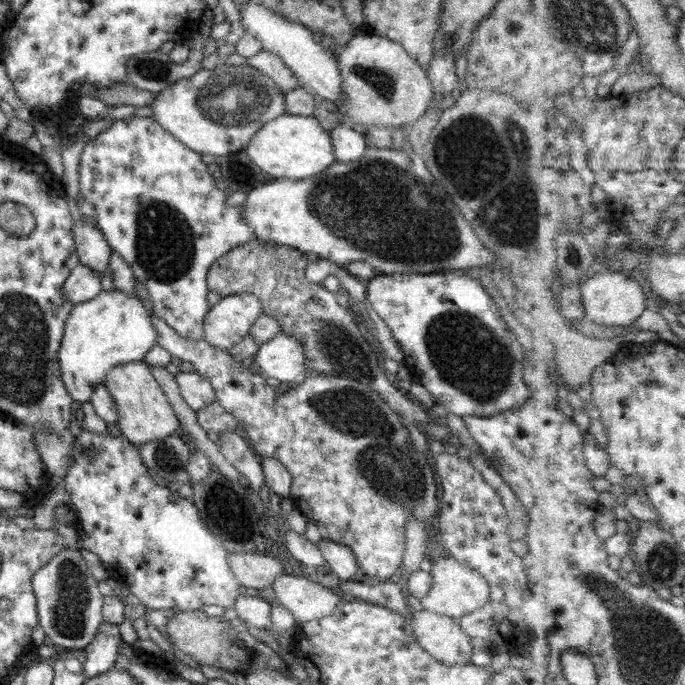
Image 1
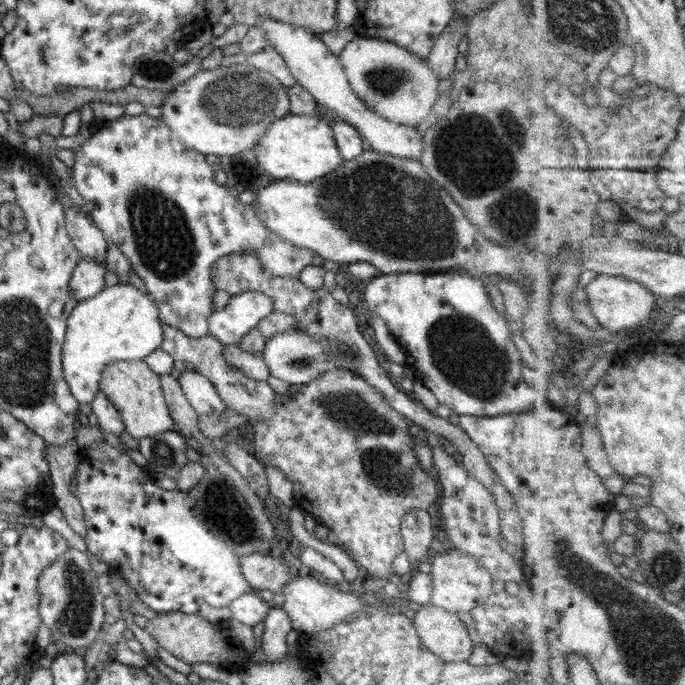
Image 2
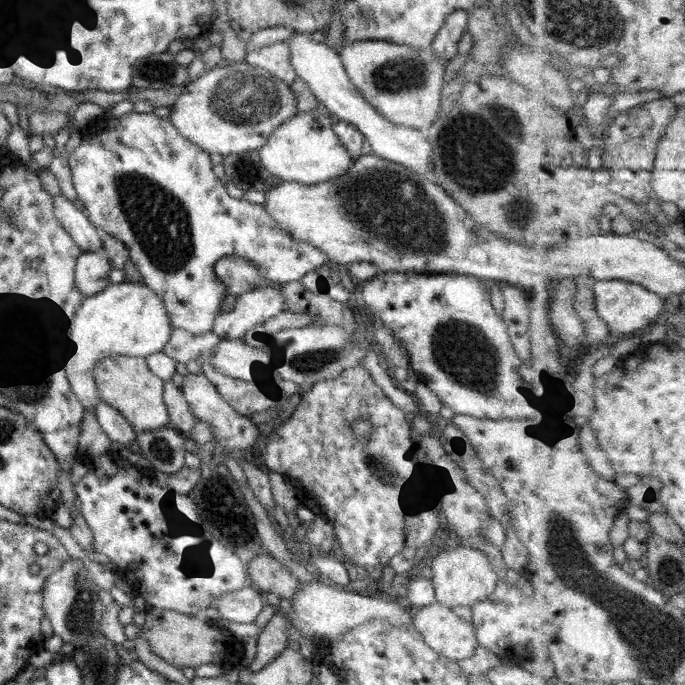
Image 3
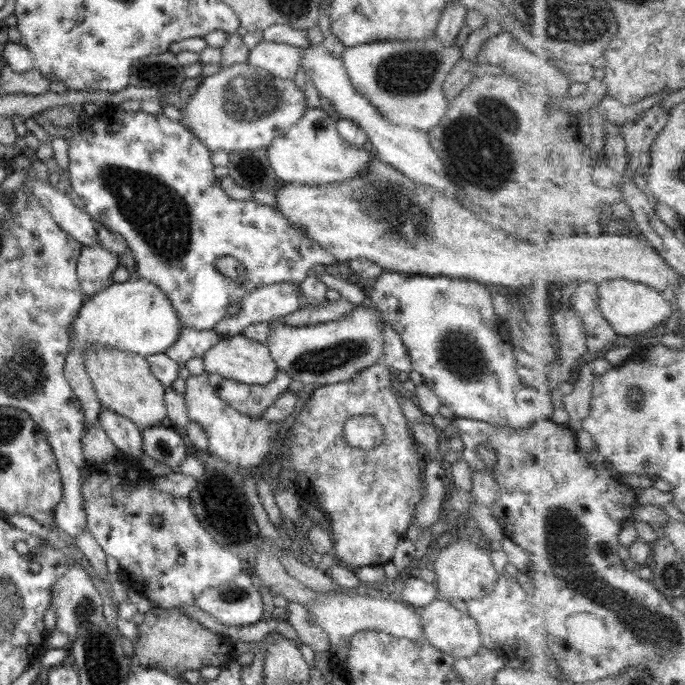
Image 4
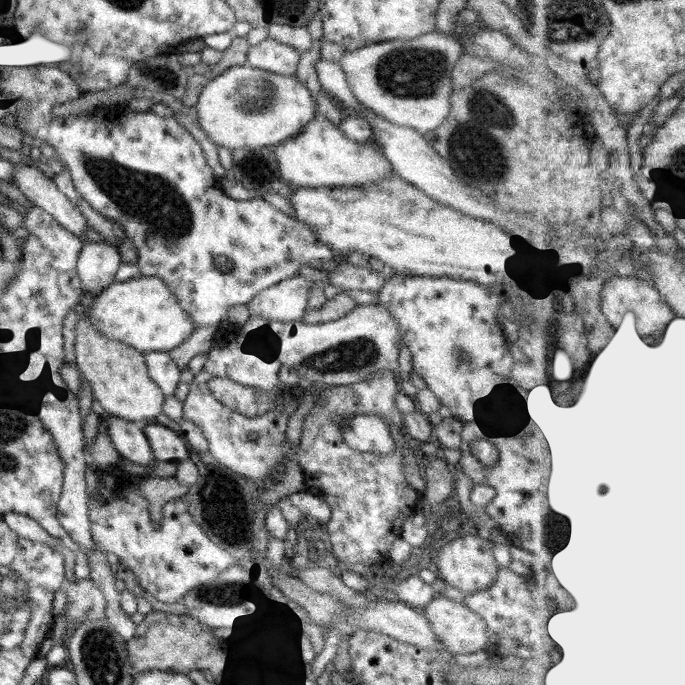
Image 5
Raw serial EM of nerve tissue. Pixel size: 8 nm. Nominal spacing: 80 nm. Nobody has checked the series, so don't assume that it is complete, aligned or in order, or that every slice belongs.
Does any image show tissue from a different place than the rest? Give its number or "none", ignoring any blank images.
none

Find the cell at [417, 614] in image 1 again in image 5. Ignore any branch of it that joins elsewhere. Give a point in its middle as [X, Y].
[458, 630]

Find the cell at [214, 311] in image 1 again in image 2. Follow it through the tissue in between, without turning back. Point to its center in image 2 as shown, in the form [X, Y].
[241, 314]

